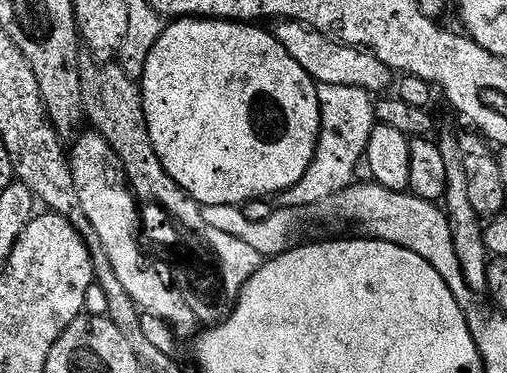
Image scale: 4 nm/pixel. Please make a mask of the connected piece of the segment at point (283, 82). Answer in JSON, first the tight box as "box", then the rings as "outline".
{"box":[142,17,322,206],"outline":[[[179,17],[168,22],[160,33],[160,39],[151,51],[151,57],[145,61],[144,76],[151,77],[151,83],[142,84],[144,115],[148,119],[149,137],[152,138],[153,149],[160,157],[168,175],[187,194],[191,195],[202,206],[238,204],[246,205],[250,199],[259,199],[262,195],[278,196],[296,186],[305,175],[305,171],[313,161],[317,149],[319,128],[322,125],[322,113],[319,111],[318,86],[311,74],[283,48],[274,34],[262,31],[259,25],[251,21],[218,19],[216,17]]]}

